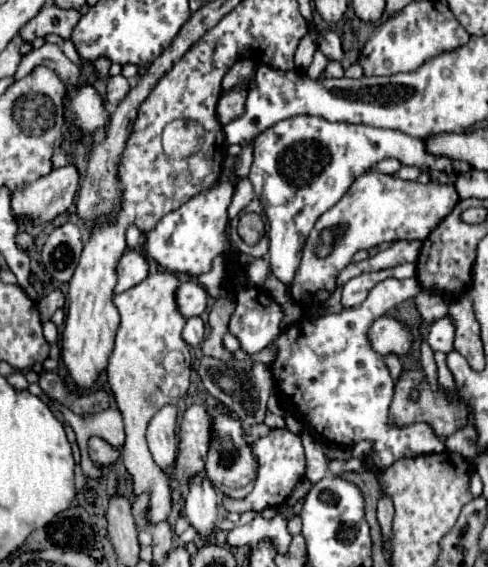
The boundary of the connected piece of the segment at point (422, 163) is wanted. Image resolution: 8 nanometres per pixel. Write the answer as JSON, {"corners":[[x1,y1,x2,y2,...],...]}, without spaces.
{"corners":[[298,115,274,123,274,127,268,127,254,137,252,153,254,161,248,179,270,225,270,269,284,285,292,285,308,233,318,217,336,205,354,179,374,169,378,161,394,157,402,165,416,165,420,171,428,171,432,181,438,183,454,183,456,179,452,173,452,161,430,155,424,149,424,143,416,137,370,125,330,123,312,115]]}

